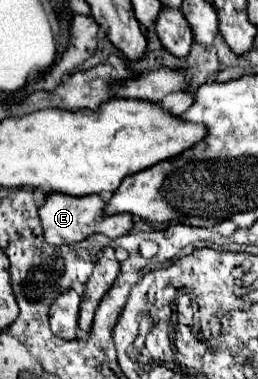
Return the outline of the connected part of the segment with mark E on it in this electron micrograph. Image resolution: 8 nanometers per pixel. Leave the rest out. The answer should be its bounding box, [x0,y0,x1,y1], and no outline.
[40,193,132,245]

